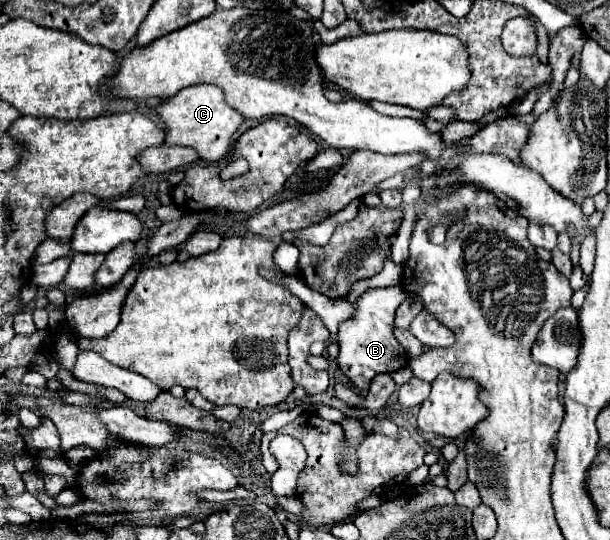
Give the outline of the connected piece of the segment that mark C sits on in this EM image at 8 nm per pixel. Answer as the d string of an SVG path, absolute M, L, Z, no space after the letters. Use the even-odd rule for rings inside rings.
M197 84L179 90L157 106L157 114L165 124L165 144L189 146L197 150L197 156L205 162L219 162L229 152L231 136L245 120L237 110L227 106L221 88L213 84Z

